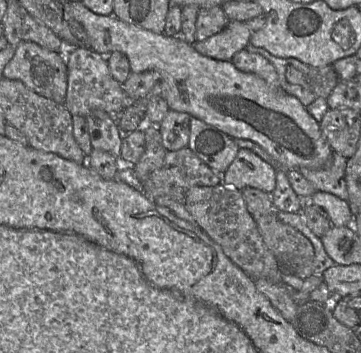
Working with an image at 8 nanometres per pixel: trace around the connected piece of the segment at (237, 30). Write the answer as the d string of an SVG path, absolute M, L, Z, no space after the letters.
M230 20L219 33L205 40L196 41L194 48L204 56L231 61L238 51L246 49L251 34L245 22Z

